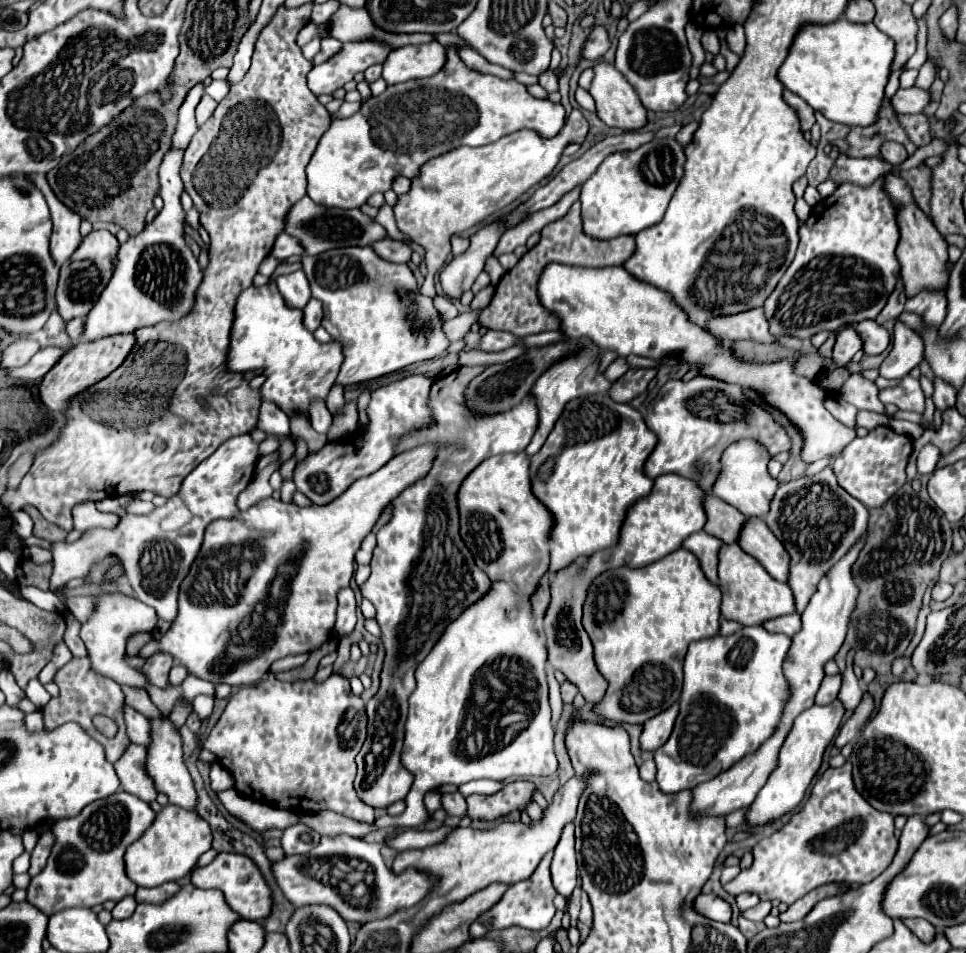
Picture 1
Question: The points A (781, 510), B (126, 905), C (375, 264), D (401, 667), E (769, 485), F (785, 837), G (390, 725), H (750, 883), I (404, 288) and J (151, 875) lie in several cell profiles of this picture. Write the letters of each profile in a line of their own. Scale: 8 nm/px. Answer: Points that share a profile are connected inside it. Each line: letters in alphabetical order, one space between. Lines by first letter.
A
B
C I
D G
E
F H
J

